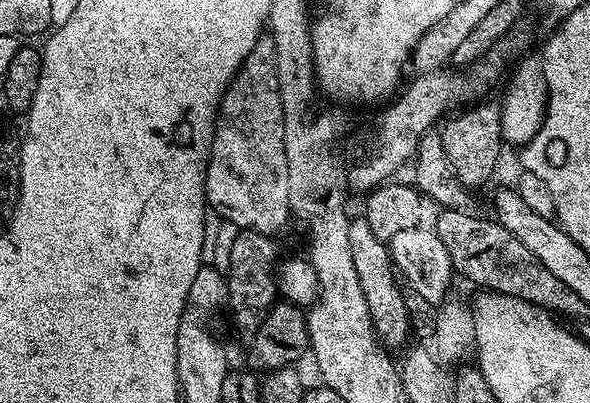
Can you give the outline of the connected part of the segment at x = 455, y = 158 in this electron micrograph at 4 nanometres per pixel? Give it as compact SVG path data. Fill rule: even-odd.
M489 99L469 106L471 106L470 109L462 108L460 111L454 112L440 126L439 136L441 145L445 149L445 158L449 160L449 166L452 167L453 174L457 176L458 183L470 191L476 191L480 185L488 183L489 176L492 175L493 168L497 165L497 156L500 155L501 147L503 147L501 135L502 106L497 103L492 105Z

